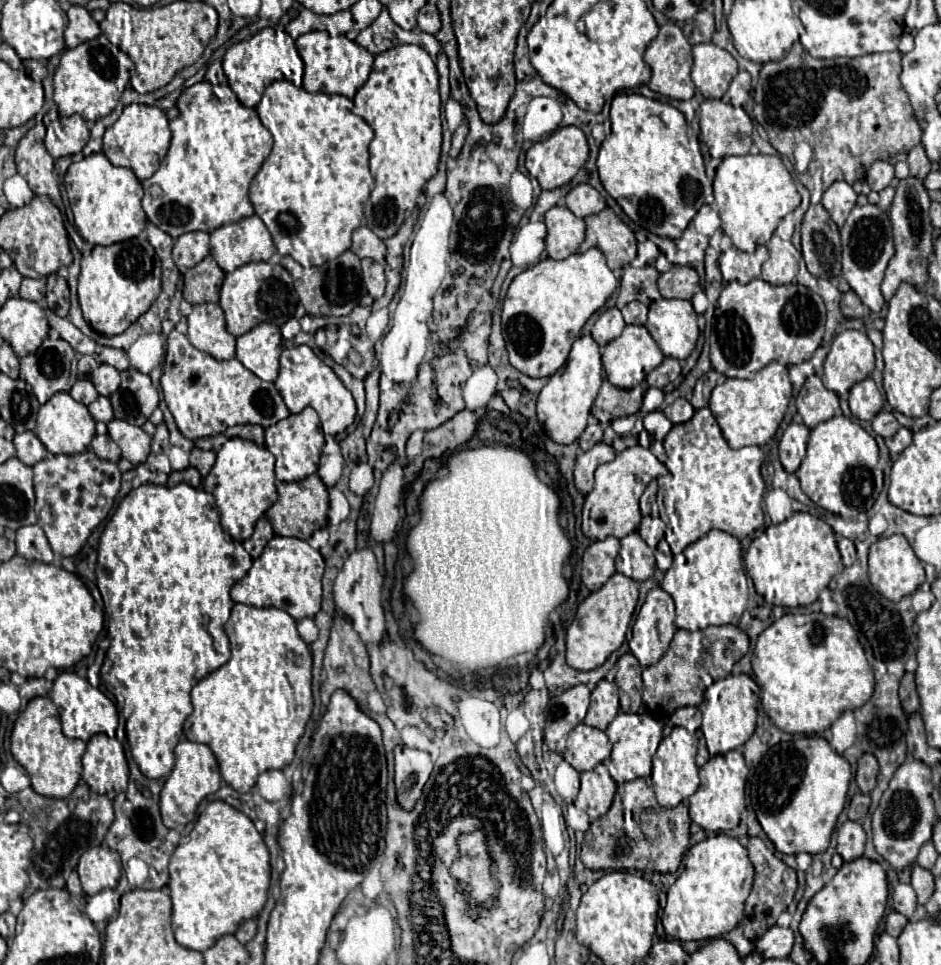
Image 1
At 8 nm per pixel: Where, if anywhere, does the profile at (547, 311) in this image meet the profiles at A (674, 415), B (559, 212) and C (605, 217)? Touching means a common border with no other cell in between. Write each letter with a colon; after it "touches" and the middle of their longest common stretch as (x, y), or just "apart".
A: apart
B: touches (563, 258)
C: touches (601, 253)

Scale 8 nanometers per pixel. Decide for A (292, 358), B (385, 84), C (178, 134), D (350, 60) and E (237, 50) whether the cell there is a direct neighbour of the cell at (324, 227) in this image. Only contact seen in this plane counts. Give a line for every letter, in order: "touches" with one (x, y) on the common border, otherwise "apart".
A: apart
B: touches (368, 147)
C: touches (265, 158)
D: touches (327, 93)
E: touches (276, 81)

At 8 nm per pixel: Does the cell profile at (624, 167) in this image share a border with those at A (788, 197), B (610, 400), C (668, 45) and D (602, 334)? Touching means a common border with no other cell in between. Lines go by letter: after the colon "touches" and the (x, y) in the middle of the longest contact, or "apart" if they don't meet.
A: touches (712, 192)
B: apart
C: touches (652, 89)
D: apart

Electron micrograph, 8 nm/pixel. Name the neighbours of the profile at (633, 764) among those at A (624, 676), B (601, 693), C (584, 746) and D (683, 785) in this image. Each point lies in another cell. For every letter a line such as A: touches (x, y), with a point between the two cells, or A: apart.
A: touches (627, 712)
B: touches (611, 720)
C: touches (611, 745)
D: touches (653, 756)

